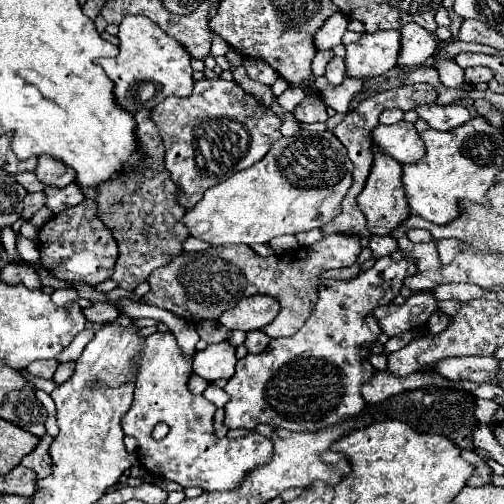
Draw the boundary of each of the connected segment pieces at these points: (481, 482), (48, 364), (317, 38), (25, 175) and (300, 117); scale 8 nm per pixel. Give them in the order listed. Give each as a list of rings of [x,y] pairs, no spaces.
[[[460,450],[460,456],[474,466],[474,472],[472,472],[472,476],[468,478],[466,484],[472,484],[472,486],[486,486],[486,484],[490,484],[492,468],[474,450]]]
[[[50,358],[50,360],[34,360],[28,364],[28,372],[40,378],[52,378],[54,372],[58,368],[58,360]]]
[[[336,12],[332,14],[320,28],[318,32],[314,34],[314,44],[318,50],[330,50],[332,46],[338,46],[342,44],[342,34],[346,32],[346,26],[348,26],[348,20],[344,14]]]
[[[20,172],[20,174],[16,174],[16,178],[18,178],[18,182],[20,182],[28,192],[40,192],[40,190],[44,190],[44,184],[36,178],[34,172]]]
[[[304,98],[294,110],[294,118],[298,122],[326,122],[328,114],[320,98]]]

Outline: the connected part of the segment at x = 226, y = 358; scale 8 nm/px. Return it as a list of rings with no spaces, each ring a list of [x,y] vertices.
[[[230,342],[210,344],[206,350],[196,352],[194,372],[208,382],[218,378],[232,378],[236,366],[236,348]]]

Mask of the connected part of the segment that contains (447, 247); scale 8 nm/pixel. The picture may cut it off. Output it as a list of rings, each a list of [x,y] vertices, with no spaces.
[[[450,238],[450,240],[442,240],[438,242],[438,252],[440,252],[440,260],[442,264],[450,264],[452,258],[456,256],[456,252],[462,248],[462,242]]]

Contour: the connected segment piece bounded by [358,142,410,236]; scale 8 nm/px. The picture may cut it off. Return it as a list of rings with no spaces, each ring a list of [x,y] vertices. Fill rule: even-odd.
[[[372,142],[372,154],[374,154],[374,162],[372,162],[366,186],[358,196],[358,206],[368,220],[368,230],[378,236],[388,236],[398,226],[398,222],[402,222],[410,214],[406,196],[402,190],[402,182],[400,182],[402,164],[390,158],[386,152],[382,152],[374,142]]]

